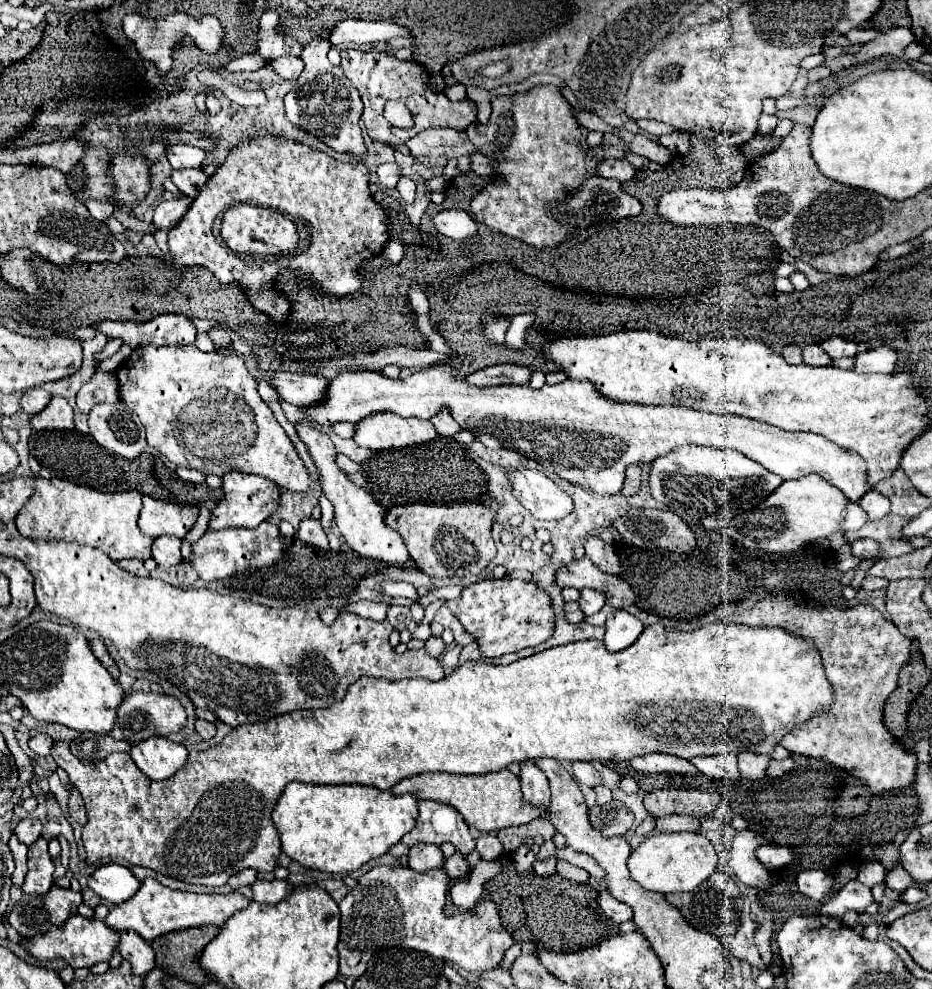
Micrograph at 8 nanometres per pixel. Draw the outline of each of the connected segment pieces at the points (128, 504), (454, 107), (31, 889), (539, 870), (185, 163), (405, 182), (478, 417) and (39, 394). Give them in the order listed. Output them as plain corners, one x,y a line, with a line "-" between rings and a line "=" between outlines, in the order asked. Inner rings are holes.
35,479
35,491
17,515
17,529
29,539
55,539
75,541
79,545
91,545
101,549
113,561
119,559
149,559
151,543
149,535
143,535
137,517
141,511
141,493
101,493
97,489
81,487
63,479
=
345,49
341,51
341,69
345,71
347,79
355,85
355,89
361,93
361,101
365,105
363,109
363,123
367,127
367,133
375,141
385,141
391,145
397,145
401,153
407,151
403,145
409,137
417,135
421,129
429,127
453,127
457,131
465,131
471,123
477,123
477,105
473,101
461,101
453,103
445,97
445,93
433,93
427,89
425,81
429,79
429,73
423,65
411,61
399,61
391,55
375,53
375,51
361,51
361,49
-
387,101
401,101
407,105
407,109
413,115
413,127
411,129
397,129
383,117
383,107
=
39,837
37,843
29,847
29,871
23,881
25,893
45,895
53,885
53,859
47,851
47,839
=
555,857
537,859
537,861
533,863
533,871
535,871
537,875
551,875
551,873
555,873
555,863
557,863
=
167,145
165,155
173,169
187,169
187,167
201,167
203,165
203,149
193,145
=
402,176
398,181
396,188
406,202
413,202
416,195
416,184
411,179
=
437,365
429,367
429,371
413,373
407,379
387,379
373,371
343,373
331,381
327,401
303,409
303,413
309,419
319,421
319,425
333,425
337,421
357,423
359,419
381,411
391,411
401,417
431,419
447,405
461,429
475,433
485,447
505,447
535,459
539,465
553,465
553,471
561,477
565,477
565,469
583,469
585,477
591,475
593,491
601,495
617,495
621,491
627,465
651,463
681,445
733,449
783,479
817,473
841,489
851,503
859,503
859,499
873,489
873,485
867,483
865,461
855,451
847,451
815,433
785,431
749,417
733,413
715,415
681,405
619,403
605,399
587,379
569,379
533,391
531,387
521,385
475,387
465,379
455,379
455,371
459,371
457,365
-
551,407
557,409
551,413
-
605,471
609,473
607,479
603,477
=
29,389
21,397
21,409
27,415
37,415
49,405
49,401
51,401
51,395
47,391
43,391
43,389

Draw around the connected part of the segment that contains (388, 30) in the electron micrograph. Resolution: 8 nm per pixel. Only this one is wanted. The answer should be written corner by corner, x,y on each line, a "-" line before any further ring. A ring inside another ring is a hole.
347,19
333,27
331,31
331,45
335,47
369,47
373,41
385,41
395,37
411,37
407,27
395,23
375,23
375,21
361,21
361,19

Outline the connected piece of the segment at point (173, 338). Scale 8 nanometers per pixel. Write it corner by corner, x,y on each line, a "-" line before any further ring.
159,315
147,323
133,323
133,321
109,321
93,325
109,337
119,337
131,349
139,347
141,343
153,345
167,345
167,343
193,343
197,337
197,329
193,321
185,315

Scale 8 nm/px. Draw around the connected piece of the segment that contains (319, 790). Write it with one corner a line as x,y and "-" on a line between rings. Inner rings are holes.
293,781
285,787
275,805
273,823
277,825
283,853
287,853
293,861
325,873
351,873
367,861
385,855
415,827
415,819
419,815
417,801
419,799
413,795
391,795
389,791
367,785
305,785

